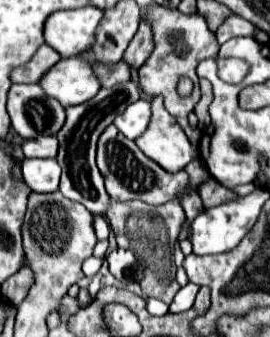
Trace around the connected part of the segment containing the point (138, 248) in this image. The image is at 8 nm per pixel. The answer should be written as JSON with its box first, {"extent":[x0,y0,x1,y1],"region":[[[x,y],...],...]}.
{"extent":[104,197,186,305],"region":[[[110,197],[110,205],[104,211],[104,219],[110,223],[110,227],[116,235],[118,247],[132,249],[144,263],[154,261],[154,265],[148,265],[148,267],[152,267],[156,271],[148,271],[142,281],[144,295],[162,299],[166,305],[170,305],[176,291],[180,289],[180,285],[176,287],[176,265],[174,265],[174,257],[172,257],[176,239],[178,239],[182,225],[186,221],[180,201],[176,199],[166,205],[152,207],[142,201],[112,201],[112,197]]]}

